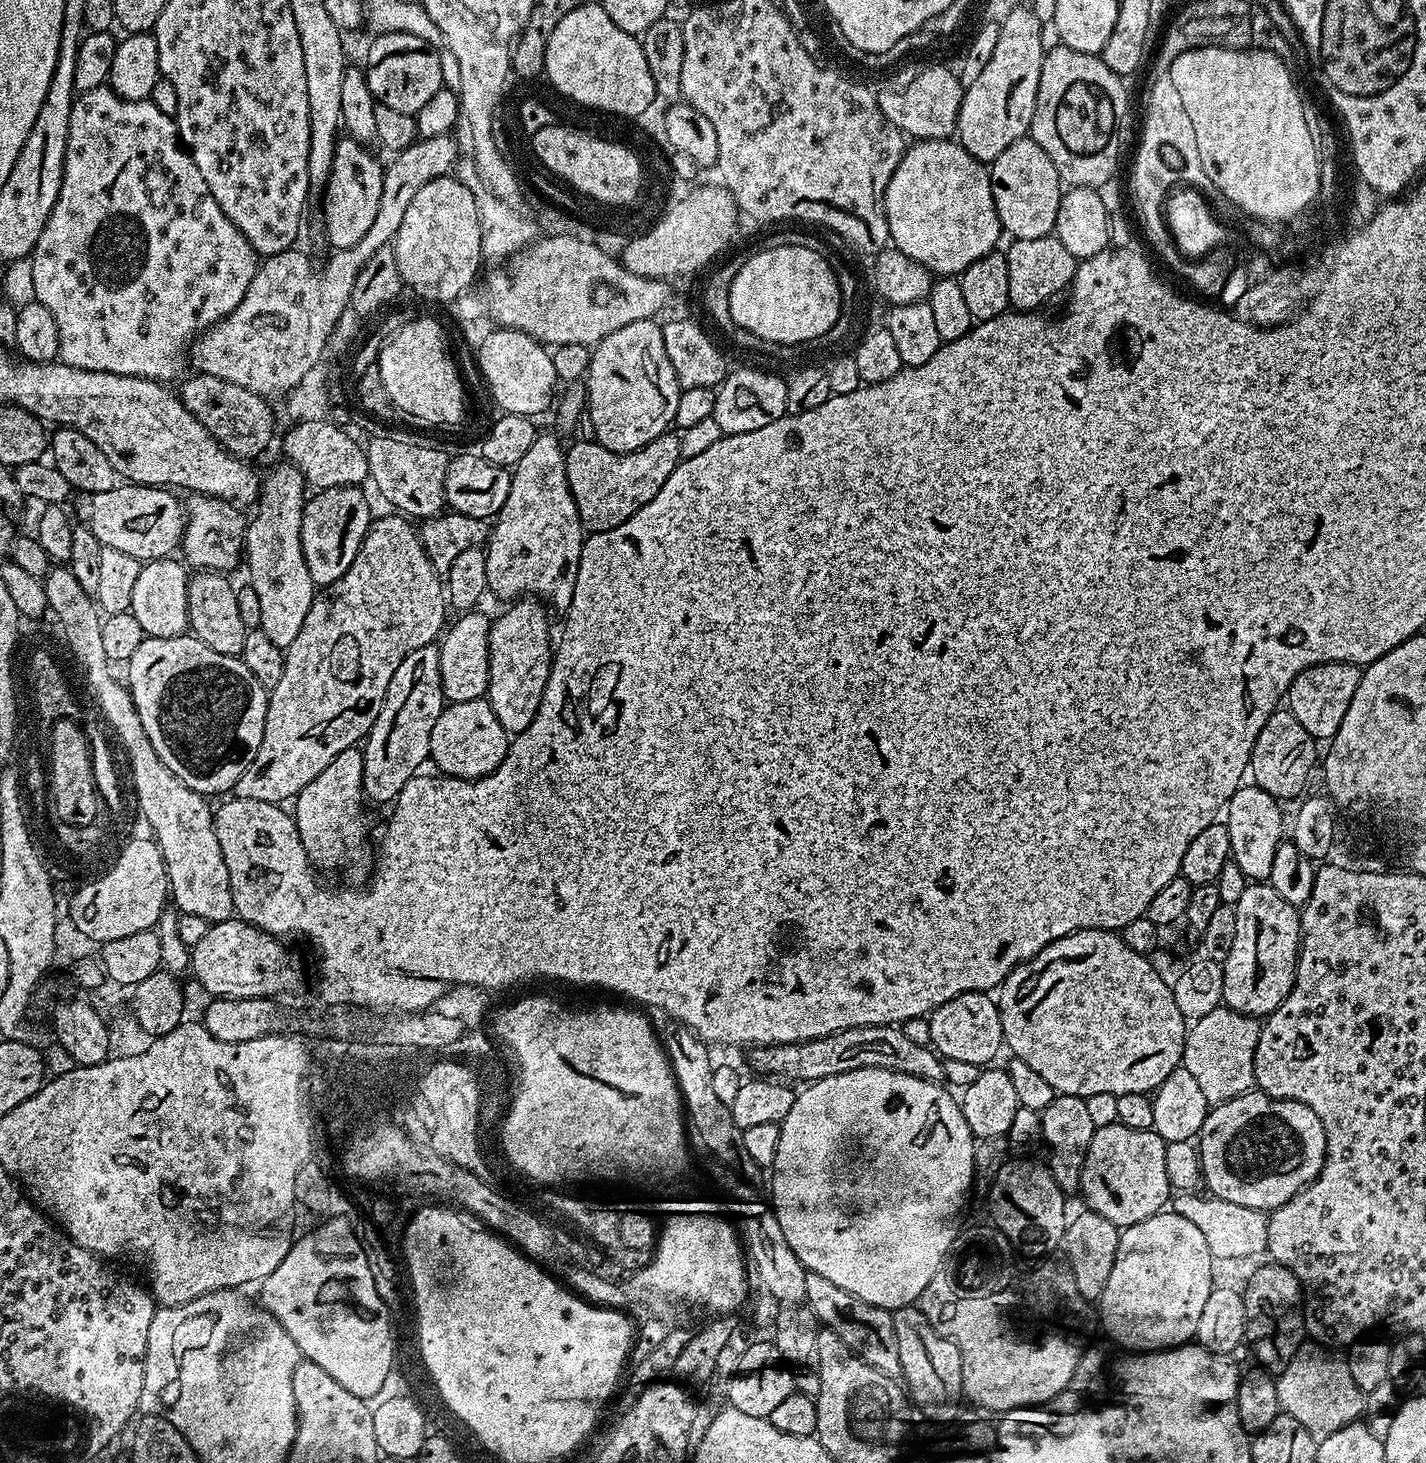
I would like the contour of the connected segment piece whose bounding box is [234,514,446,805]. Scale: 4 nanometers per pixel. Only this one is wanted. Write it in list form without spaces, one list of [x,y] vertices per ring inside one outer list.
[[[391,515],[381,520],[379,517],[369,528],[350,570],[338,582],[327,585],[325,596],[317,595],[302,630],[298,630],[298,638],[286,649],[282,678],[278,678],[268,697],[262,746],[258,746],[254,762],[246,766],[246,774],[238,778],[235,799],[283,805],[295,798],[342,750],[357,747],[372,731],[386,690],[390,690],[390,678],[402,666],[402,658],[441,635],[446,624],[445,585],[428,563],[417,533],[408,525],[411,523],[403,515]]]

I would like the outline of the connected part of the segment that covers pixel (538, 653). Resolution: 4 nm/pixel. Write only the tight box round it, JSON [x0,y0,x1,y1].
[487,598,554,734]

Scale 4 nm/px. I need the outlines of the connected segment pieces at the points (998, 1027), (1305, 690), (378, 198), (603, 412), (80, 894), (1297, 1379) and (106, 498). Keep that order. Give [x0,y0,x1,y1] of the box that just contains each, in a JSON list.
[[927,992,1005,1066],[1286,664,1361,742],[324,138,384,249],[586,318,682,452],[69,839,170,942],[1276,1342,1366,1443],[74,482,186,562]]

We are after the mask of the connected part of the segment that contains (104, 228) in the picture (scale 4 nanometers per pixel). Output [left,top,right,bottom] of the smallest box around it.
[30,86,258,378]

